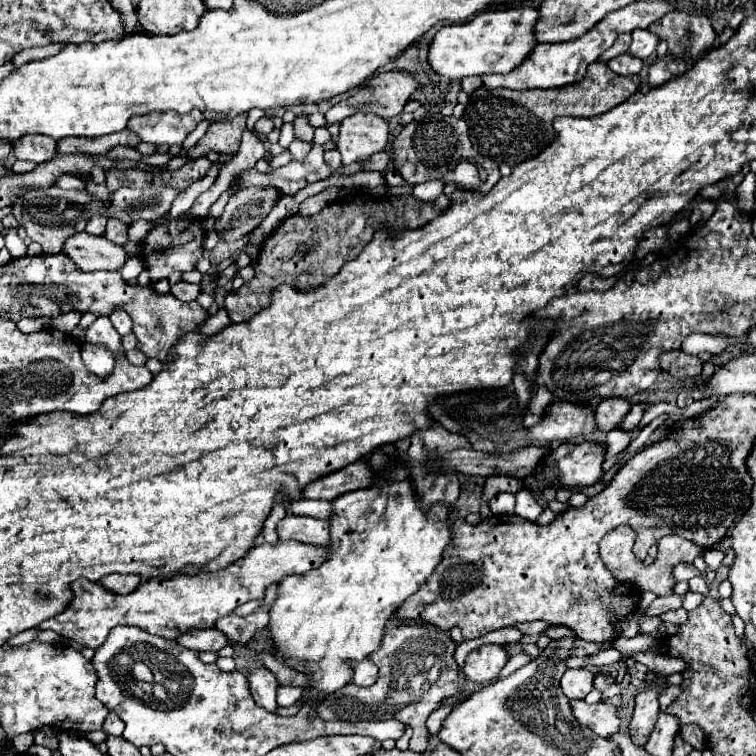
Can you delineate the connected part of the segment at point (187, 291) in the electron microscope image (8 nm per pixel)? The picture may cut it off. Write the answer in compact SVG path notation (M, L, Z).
M177 283L177 285L171 285L171 295L175 295L179 301L185 301L185 303L191 303L199 297L201 293L201 287L195 285L195 283Z

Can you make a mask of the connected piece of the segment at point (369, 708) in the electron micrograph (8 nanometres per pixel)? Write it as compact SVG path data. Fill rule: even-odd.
M417 623L395 625L383 635L379 649L369 655L369 659L379 667L377 683L371 687L357 687L355 683L345 685L317 705L317 715L323 721L339 719L351 723L397 719L413 727L413 751L421 753L429 745L429 731L425 727L429 713L439 707L441 699L459 691L459 673L453 651L455 641L449 637L449 631Z

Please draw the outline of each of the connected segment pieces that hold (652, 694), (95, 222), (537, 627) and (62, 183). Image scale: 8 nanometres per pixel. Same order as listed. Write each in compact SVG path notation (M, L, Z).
M647 689L645 693L635 697L635 711L629 723L629 737L637 747L645 747L649 741L649 733L653 731L659 713L657 697L657 689Z
M95 213L93 215L93 219L89 219L89 225L85 227L89 233L95 233L95 235L103 235L103 231L105 231L105 223L107 223L107 219L103 217L103 215L99 215L99 213Z
M533 621L533 623L521 623L517 627L527 635L539 635L541 631L545 631L549 627L549 623L547 621Z
M61 175L55 185L59 185L61 189L77 189L77 191L85 189L85 181L77 175Z

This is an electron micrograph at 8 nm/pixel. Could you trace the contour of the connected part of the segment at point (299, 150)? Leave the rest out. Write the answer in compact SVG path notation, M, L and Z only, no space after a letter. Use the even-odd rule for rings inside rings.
M293 141L291 145L289 145L289 151L291 151L291 155L293 155L293 161L301 161L301 159L305 159L307 155L309 155L309 151L311 151L311 143L303 143L303 141Z

